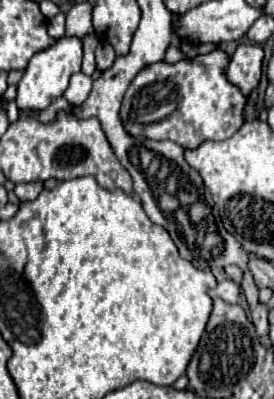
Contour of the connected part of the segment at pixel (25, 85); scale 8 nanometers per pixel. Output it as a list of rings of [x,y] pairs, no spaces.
[[[63,36],[55,40],[47,50],[37,52],[31,60],[27,70],[23,72],[21,82],[17,84],[17,106],[19,110],[43,110],[47,108],[55,98],[59,98],[67,86],[69,78],[77,72],[81,72],[81,62],[83,62],[83,40],[77,36]]]

